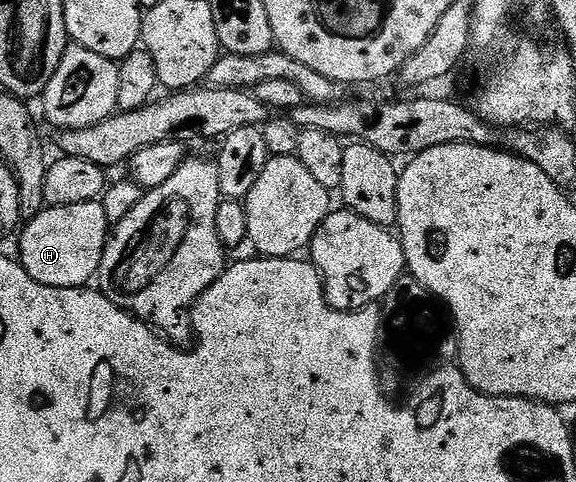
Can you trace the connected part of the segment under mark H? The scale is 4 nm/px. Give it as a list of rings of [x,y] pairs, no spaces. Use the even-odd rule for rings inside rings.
[[[98,201],[63,207],[47,206],[21,228],[22,240],[18,243],[16,255],[24,270],[40,281],[40,285],[84,287],[98,274],[111,227]]]

